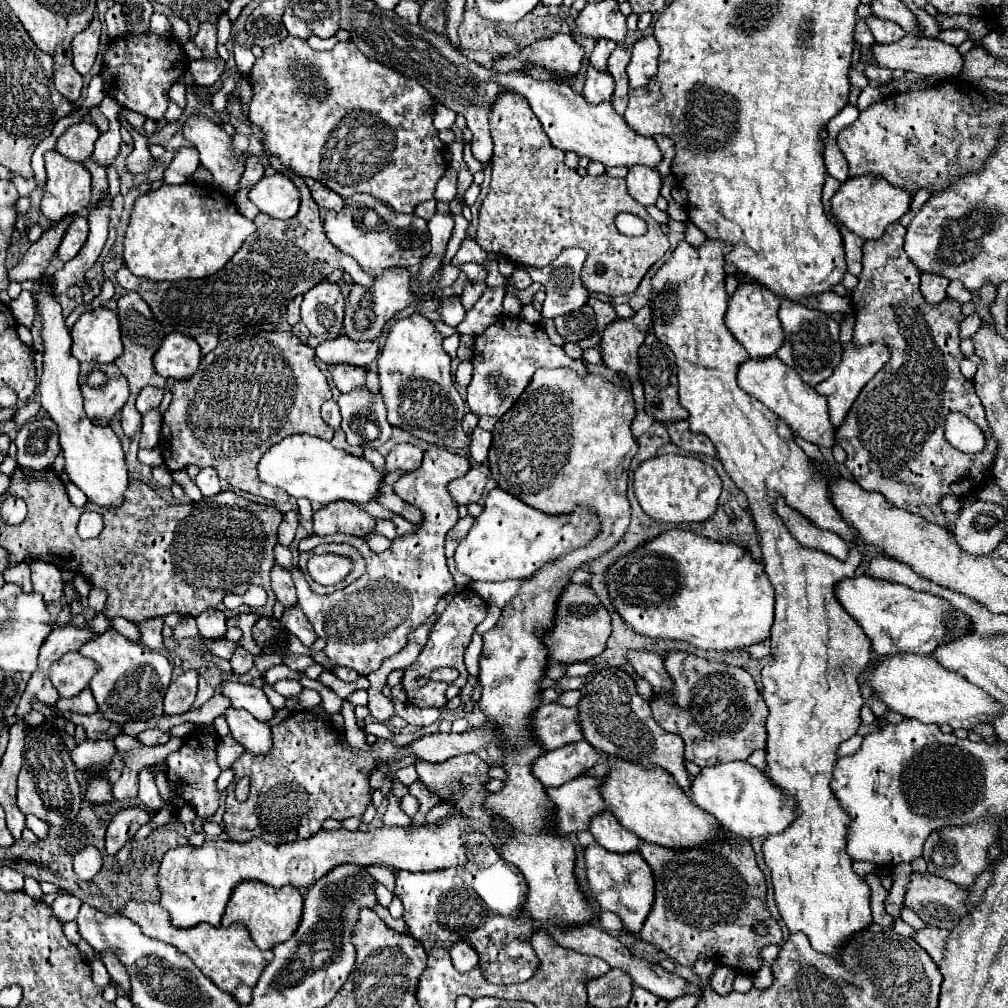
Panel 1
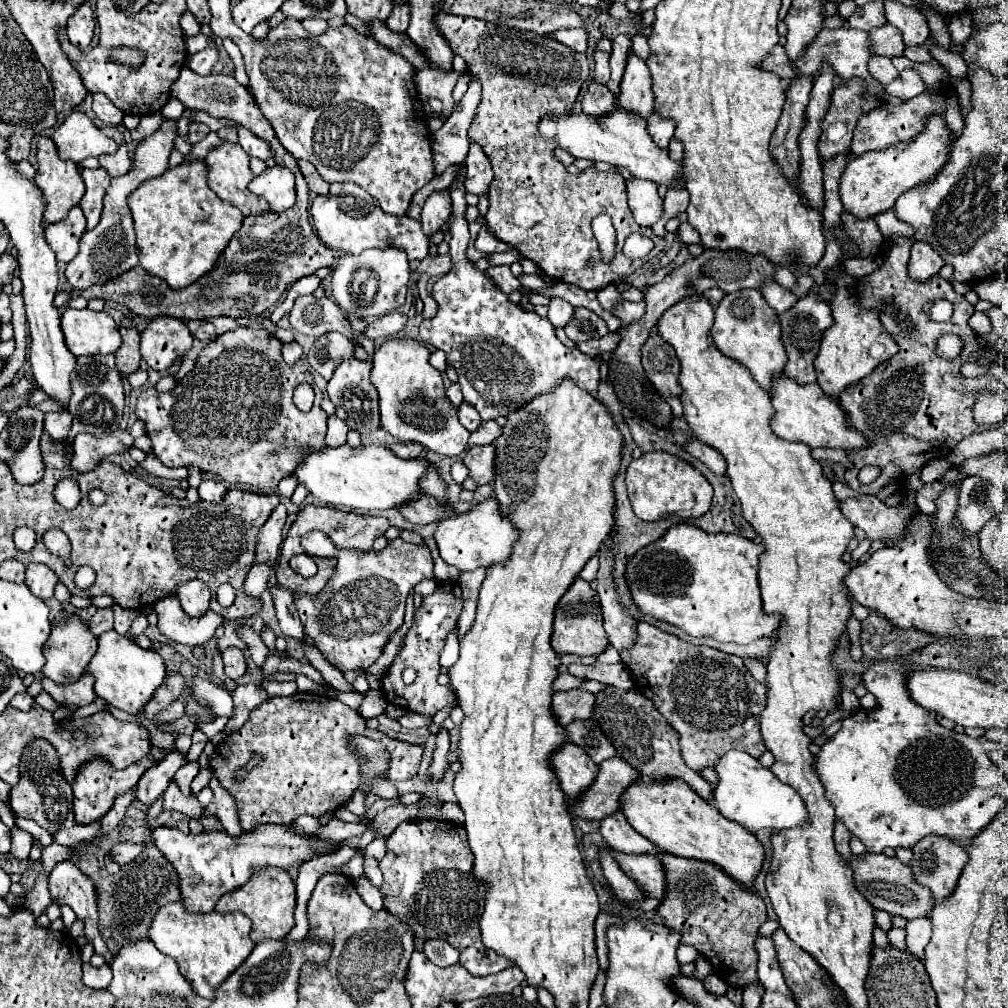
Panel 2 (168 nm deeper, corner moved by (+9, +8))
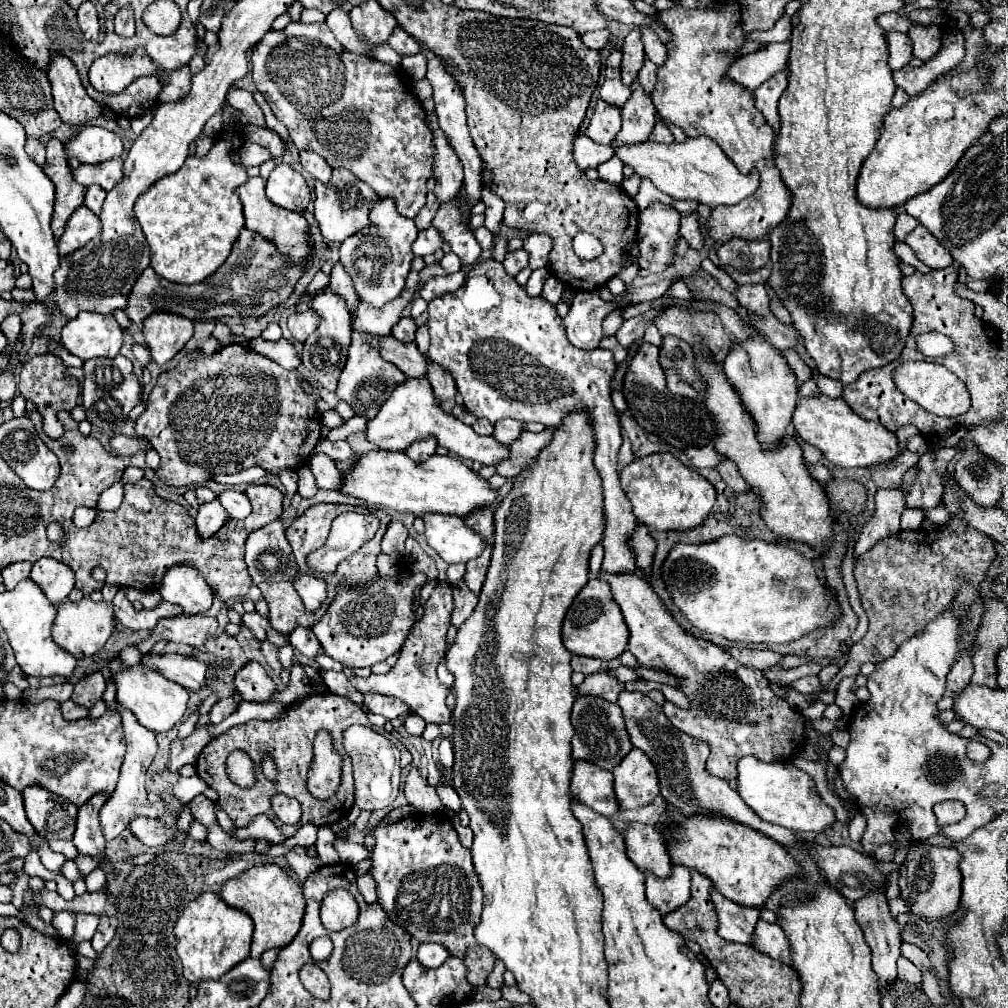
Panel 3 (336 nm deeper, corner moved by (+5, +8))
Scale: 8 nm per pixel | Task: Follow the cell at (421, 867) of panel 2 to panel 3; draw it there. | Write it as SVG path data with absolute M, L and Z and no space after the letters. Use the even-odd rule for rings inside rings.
M414 813L396 823L378 823L370 829L370 833L376 839L376 847L370 859L372 875L378 885L376 887L378 903L382 905L382 909L386 907L388 917L396 925L402 925L402 929L406 929L420 943L440 943L448 949L452 957L462 959L466 965L466 979L470 981L472 987L484 985L486 977L494 969L496 957L490 953L490 949L478 945L478 941L474 939L474 927L478 925L482 913L482 887L478 875L474 873L470 849L464 849L460 845L460 839L456 837L450 819L444 813L440 815Z

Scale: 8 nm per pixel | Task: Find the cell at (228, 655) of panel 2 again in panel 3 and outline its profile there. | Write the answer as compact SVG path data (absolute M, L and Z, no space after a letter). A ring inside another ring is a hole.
M250 661L238 671L234 683L242 699L252 701L252 703L268 703L270 697L278 691L276 683L266 673L266 669L254 661Z

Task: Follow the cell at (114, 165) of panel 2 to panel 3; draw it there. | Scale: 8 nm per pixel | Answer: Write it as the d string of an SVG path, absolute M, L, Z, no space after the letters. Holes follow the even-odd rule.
M112 159L102 165L80 165L72 171L72 175L84 187L98 185L110 191L122 179L122 159Z

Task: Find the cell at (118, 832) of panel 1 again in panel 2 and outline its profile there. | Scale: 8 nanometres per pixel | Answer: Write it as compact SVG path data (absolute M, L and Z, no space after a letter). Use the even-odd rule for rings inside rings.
M180 751L168 753L158 765L154 765L152 769L148 769L142 775L142 781L138 781L138 785L136 785L136 799L144 805L152 805L166 791L174 773L182 765L186 765L184 753L180 753Z

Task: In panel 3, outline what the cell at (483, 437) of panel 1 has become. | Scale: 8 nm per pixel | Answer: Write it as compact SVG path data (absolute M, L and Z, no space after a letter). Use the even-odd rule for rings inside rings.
M502 419L498 421L498 425L494 425L494 439L500 443L510 445L510 441L516 441L524 431L524 423L522 421L514 421L514 419Z

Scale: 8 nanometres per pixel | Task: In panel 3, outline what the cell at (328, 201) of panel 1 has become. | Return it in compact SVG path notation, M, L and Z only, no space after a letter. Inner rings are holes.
M300 151L300 163L302 167L318 181L330 181L330 173L332 173L332 167L326 163L324 157L316 155L314 151Z

